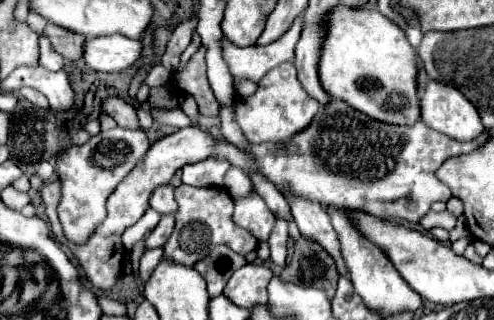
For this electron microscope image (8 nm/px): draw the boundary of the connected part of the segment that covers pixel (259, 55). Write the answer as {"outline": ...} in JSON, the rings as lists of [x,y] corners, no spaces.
{"outline":[[[297,17],[291,25],[291,29],[281,35],[277,41],[265,47],[235,47],[227,39],[221,41],[223,59],[231,71],[233,81],[249,79],[249,81],[261,81],[265,73],[279,67],[285,61],[295,59],[295,45],[299,41],[299,35],[303,31],[303,21]]]}

